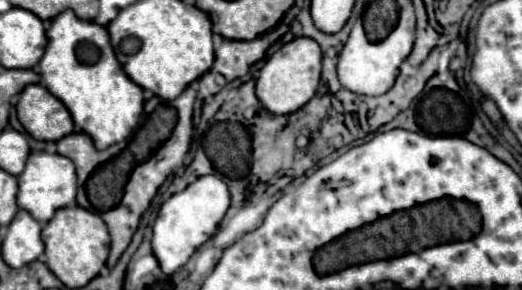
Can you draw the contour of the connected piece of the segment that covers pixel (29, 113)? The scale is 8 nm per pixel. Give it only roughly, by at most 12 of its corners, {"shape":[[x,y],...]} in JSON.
{"shape":[[42,84],[16,104],[30,136],[56,142],[74,132],[68,108]]}

